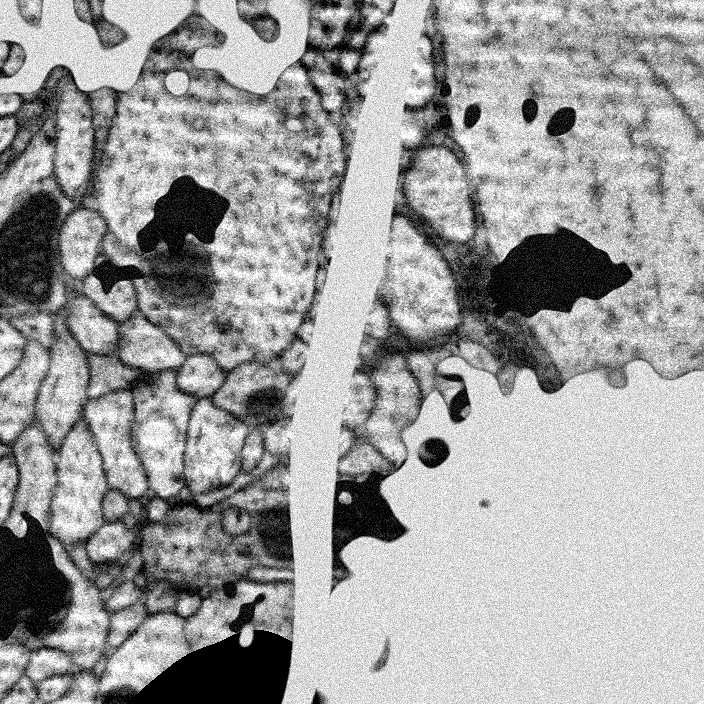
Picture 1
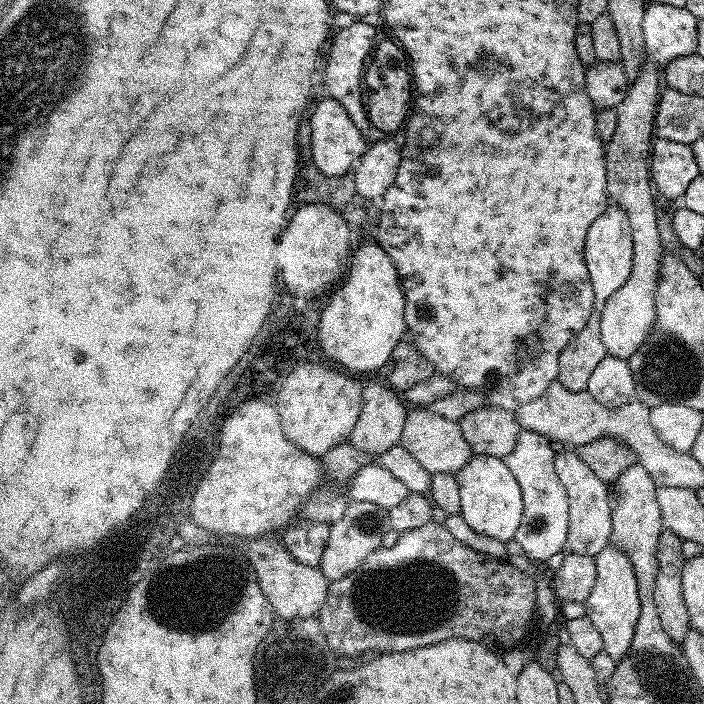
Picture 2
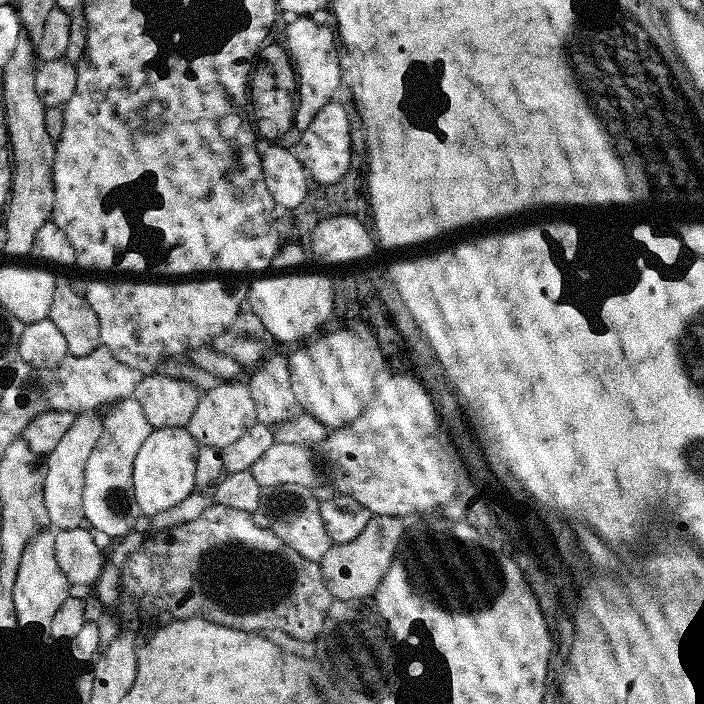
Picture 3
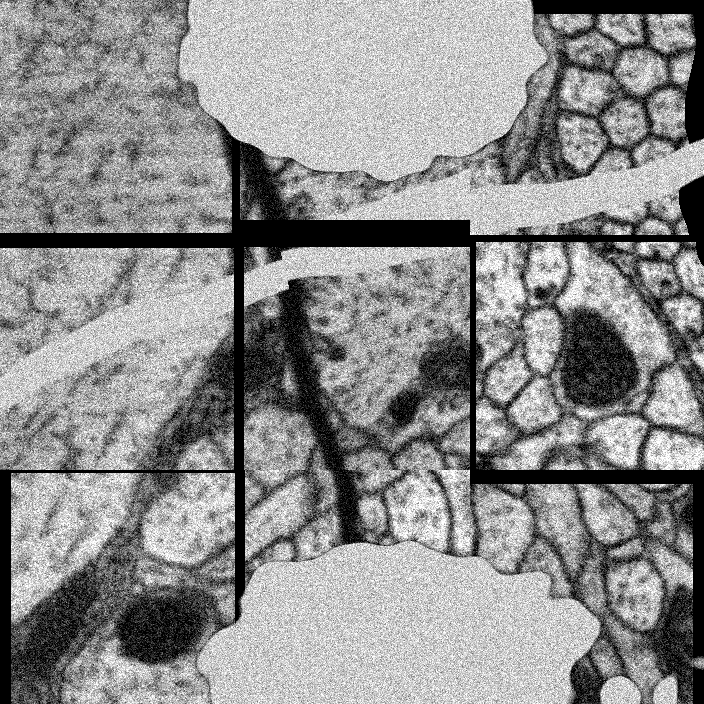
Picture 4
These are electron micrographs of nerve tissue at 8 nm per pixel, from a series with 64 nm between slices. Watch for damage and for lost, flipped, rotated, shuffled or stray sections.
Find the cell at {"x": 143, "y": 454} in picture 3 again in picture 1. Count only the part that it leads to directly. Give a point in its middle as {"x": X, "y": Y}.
{"x": 215, "y": 438}

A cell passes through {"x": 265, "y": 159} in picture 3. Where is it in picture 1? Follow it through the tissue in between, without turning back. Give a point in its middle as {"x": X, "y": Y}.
{"x": 319, "y": 70}

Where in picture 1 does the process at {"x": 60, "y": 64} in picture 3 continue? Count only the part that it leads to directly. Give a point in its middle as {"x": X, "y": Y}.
{"x": 109, "y": 34}

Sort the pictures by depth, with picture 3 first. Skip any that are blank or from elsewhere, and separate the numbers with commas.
3, 2, 4, 1

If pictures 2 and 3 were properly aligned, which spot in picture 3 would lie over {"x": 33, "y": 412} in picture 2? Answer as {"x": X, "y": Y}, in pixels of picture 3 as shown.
{"x": 622, "y": 387}

